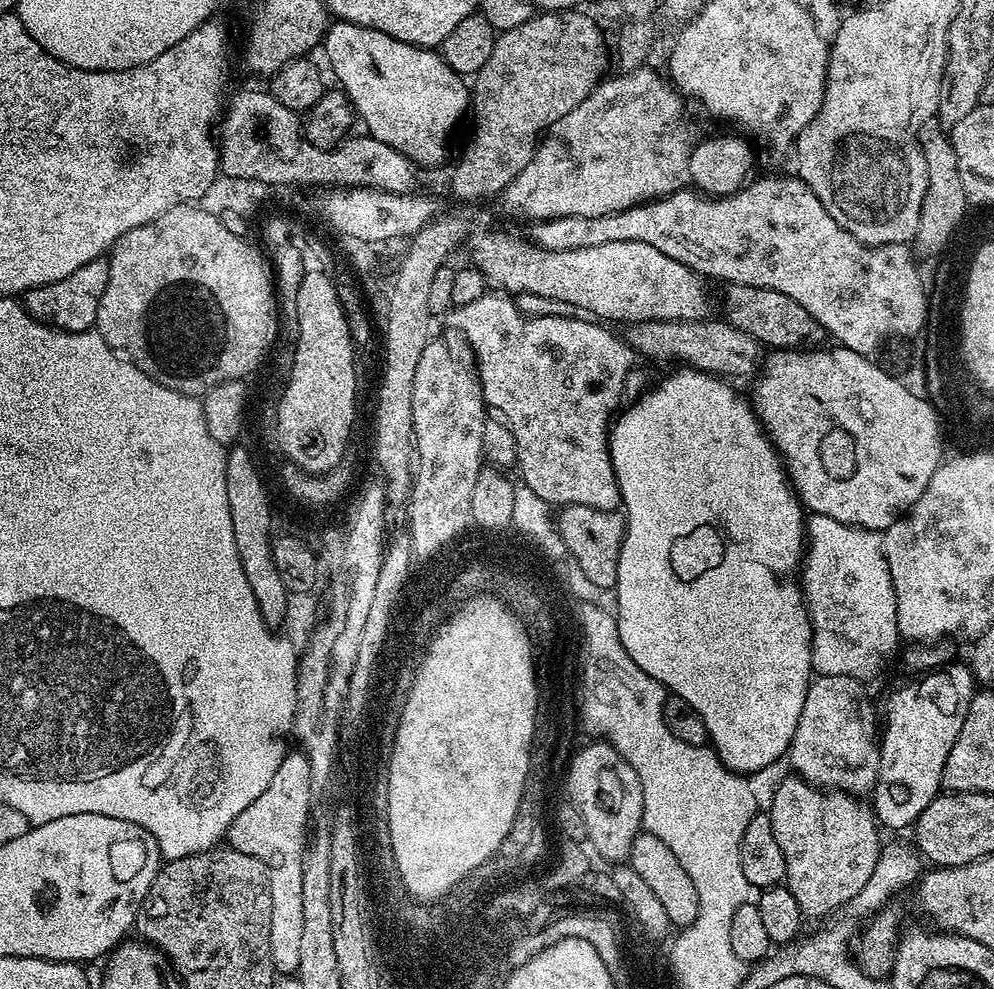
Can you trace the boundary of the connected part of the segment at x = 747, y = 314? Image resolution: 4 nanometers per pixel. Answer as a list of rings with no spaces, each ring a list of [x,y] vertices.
[[[729,283],[726,290],[728,290],[728,313],[726,313],[728,323],[759,340],[761,345],[770,344],[770,348],[774,350],[804,350],[809,346],[820,346],[825,343],[824,329],[804,307],[794,302],[794,298],[786,298],[786,294],[778,290],[733,283]]]

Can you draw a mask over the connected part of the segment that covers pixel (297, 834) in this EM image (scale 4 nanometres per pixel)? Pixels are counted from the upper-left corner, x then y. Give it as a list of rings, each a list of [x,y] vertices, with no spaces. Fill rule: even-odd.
[[[289,751],[284,757],[278,774],[234,818],[228,828],[227,847],[242,854],[250,854],[263,860],[268,868],[272,887],[272,921],[270,922],[270,954],[277,973],[299,973],[302,962],[302,874],[306,863],[306,840],[304,827],[308,824],[308,807],[312,804],[314,793],[310,782],[310,762],[303,751]]]

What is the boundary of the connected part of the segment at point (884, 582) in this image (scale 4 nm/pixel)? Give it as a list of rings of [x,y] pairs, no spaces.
[[[809,515],[802,591],[812,620],[813,669],[822,676],[845,676],[861,682],[874,679],[902,644],[883,535],[843,524],[838,518]]]

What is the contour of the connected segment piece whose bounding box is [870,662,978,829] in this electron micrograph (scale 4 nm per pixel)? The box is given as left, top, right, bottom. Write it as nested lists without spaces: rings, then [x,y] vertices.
[[[949,662],[935,670],[928,670],[923,673],[924,676],[917,684],[904,684],[901,688],[896,688],[888,696],[888,713],[882,716],[882,735],[879,737],[880,746],[880,769],[878,770],[878,778],[876,786],[870,793],[870,803],[876,819],[885,829],[888,828],[904,828],[915,825],[916,819],[922,814],[922,810],[926,810],[926,806],[930,806],[930,802],[935,796],[941,795],[942,792],[942,770],[946,766],[946,758],[950,758],[950,746],[954,746],[954,742],[958,739],[958,730],[962,730],[962,722],[966,722],[966,714],[968,707],[972,701],[974,693],[977,691],[978,684],[972,674],[972,669],[967,663],[955,664]]]

